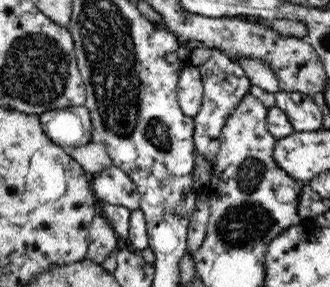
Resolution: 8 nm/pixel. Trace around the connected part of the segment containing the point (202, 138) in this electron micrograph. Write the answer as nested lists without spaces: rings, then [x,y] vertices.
[[[217,48],[211,50],[211,59],[198,65],[198,68],[204,93],[200,110],[194,117],[193,143],[198,155],[215,162],[219,155],[221,133],[226,119],[241,103],[241,99],[250,92],[251,83],[243,69]]]

